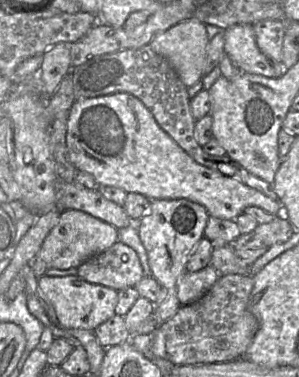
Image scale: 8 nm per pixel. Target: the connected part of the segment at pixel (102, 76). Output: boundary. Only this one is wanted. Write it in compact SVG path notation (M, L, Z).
M150 45L137 49L121 50L88 59L70 70L74 101L114 93L129 93L138 98L152 113L156 122L189 156L197 163L216 170L221 174L236 178L243 184L266 196L277 199L272 185L248 172L232 161L227 155L207 154L195 139L195 119L190 109L188 88L183 84L169 61L152 50Z

